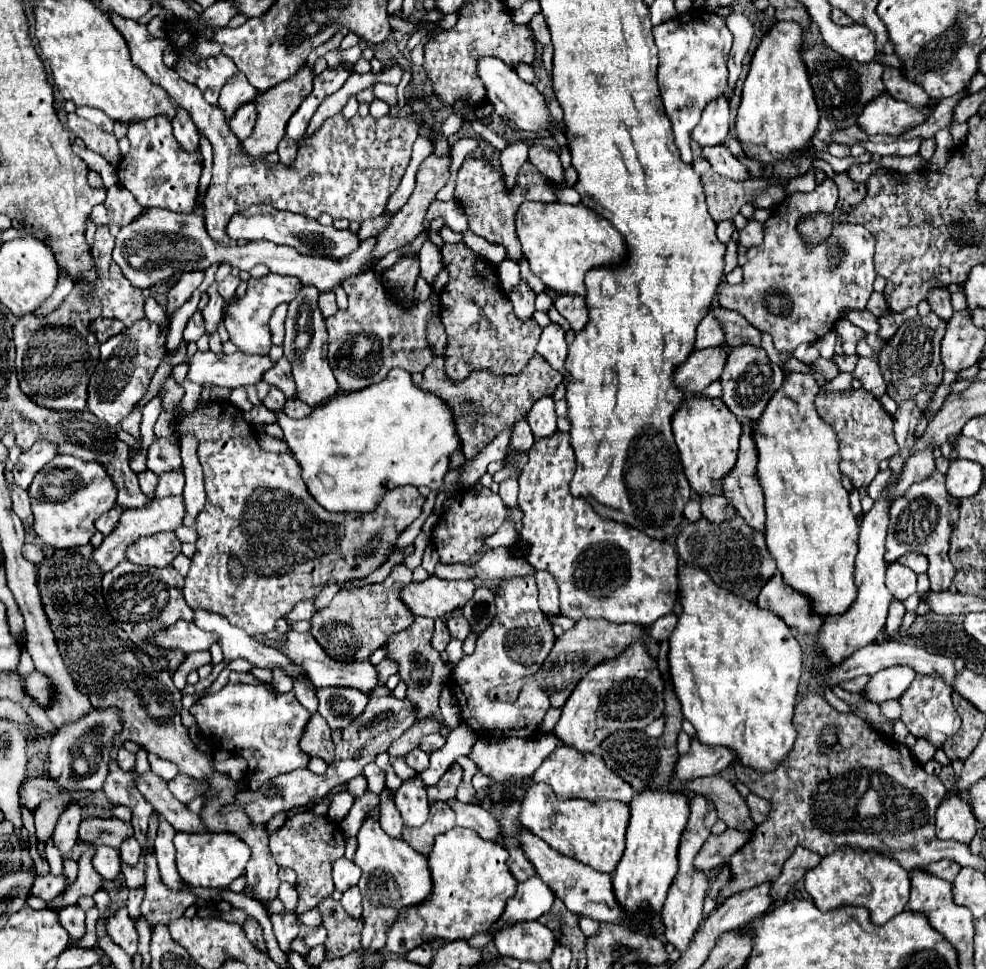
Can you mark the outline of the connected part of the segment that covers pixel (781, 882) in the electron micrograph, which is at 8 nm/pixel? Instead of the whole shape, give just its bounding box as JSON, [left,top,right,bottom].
[772,848,822,900]

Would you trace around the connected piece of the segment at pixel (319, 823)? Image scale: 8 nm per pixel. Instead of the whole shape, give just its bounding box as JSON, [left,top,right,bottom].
[270,812,344,914]

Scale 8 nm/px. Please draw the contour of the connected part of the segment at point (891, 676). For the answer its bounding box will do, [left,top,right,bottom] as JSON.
[862,666,916,704]

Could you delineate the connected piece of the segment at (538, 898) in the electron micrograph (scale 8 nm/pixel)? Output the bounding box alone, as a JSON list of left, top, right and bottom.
[468,876,554,948]

